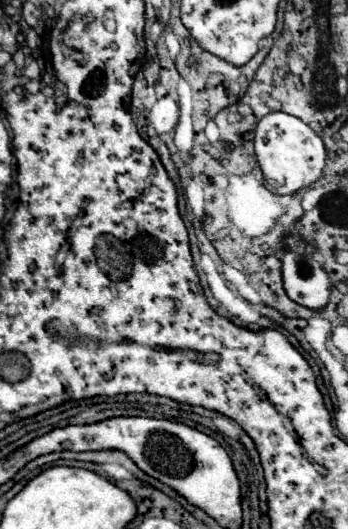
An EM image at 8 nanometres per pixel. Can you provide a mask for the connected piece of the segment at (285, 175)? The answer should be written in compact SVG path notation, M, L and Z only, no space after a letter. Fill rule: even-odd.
M268 113L258 121L254 135L256 159L264 173L266 187L272 193L292 195L320 179L326 161L326 149L322 139L304 121L288 113Z

